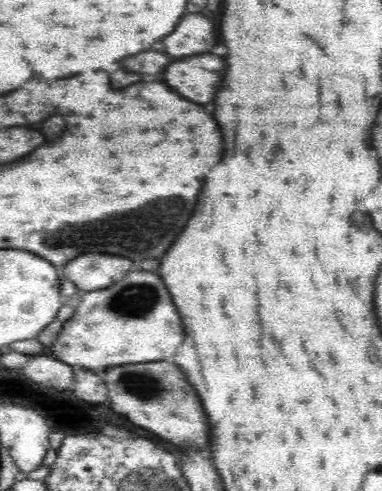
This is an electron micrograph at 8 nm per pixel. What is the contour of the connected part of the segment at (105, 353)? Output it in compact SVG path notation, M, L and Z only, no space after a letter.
M142 269L130 271L112 286L85 292L72 318L63 323L58 338L55 338L47 352L64 365L81 366L82 369L91 370L92 373L101 374L106 369L117 366L144 365L146 362L171 360L182 344L182 338L185 337L181 322L172 297L159 275Z

